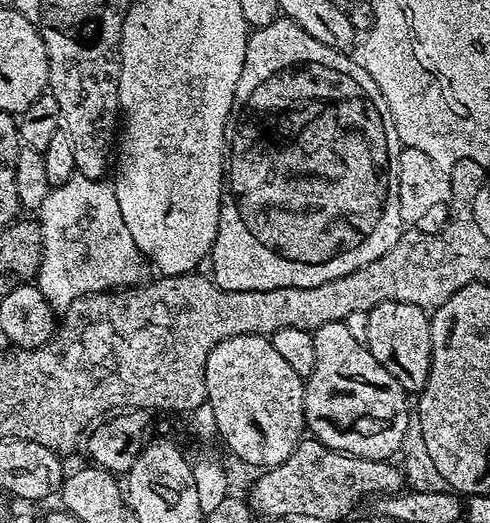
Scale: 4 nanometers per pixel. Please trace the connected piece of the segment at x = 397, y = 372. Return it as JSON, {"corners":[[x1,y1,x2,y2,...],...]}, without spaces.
{"corners":[[380,303,365,314,366,333,364,344,370,348,376,363,399,381,407,394,417,395,422,392,428,379,428,371,432,363,432,343,434,335,427,310,416,307,412,303]]}

